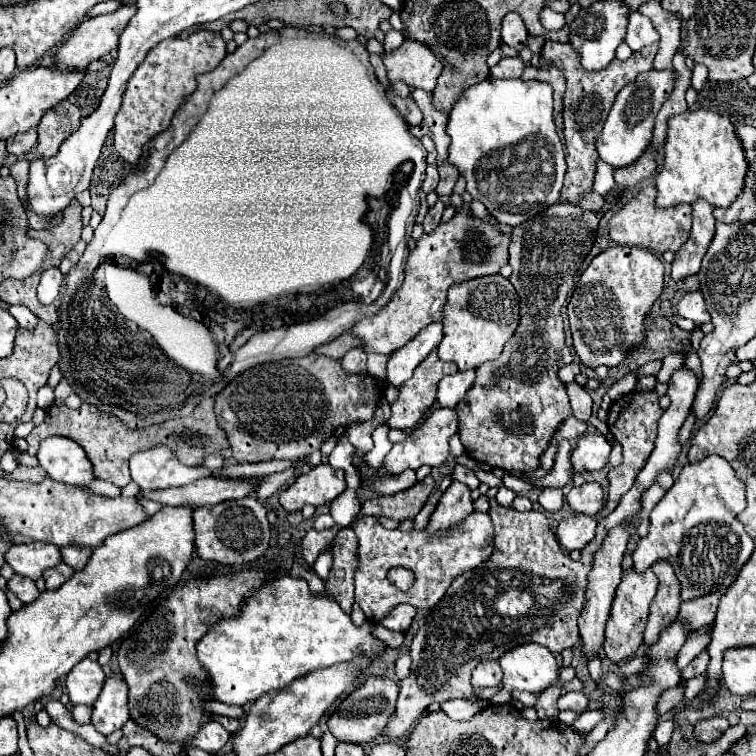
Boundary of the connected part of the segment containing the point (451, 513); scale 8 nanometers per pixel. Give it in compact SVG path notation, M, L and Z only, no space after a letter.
M451 482L451 486L439 498L439 504L429 520L429 530L441 530L459 524L473 512L473 500L469 486L461 482Z

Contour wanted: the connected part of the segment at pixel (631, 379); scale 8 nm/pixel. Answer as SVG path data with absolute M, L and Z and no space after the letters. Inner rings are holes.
M635 372L629 373L626 377L616 382L608 391L607 394L613 399L616 400L620 396L629 394L635 389L638 378Z

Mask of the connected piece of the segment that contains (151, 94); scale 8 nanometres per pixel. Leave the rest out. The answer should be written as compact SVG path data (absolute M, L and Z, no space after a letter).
M199 30L189 38L163 40L147 52L145 60L129 78L121 108L115 114L113 146L125 162L137 164L143 144L149 142L159 132L167 130L175 110L183 104L183 98L195 92L197 88L195 76L211 72L225 58L225 54L227 54L225 40L221 38L219 32L209 32L209 30Z

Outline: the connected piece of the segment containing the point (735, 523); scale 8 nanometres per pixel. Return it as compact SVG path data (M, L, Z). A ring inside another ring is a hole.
M705 456L695 464L687 464L671 490L657 502L649 516L649 534L641 538L639 546L633 552L633 568L643 574L657 560L667 560L681 582L681 600L701 598L703 594L711 594L715 590L727 590L741 566L749 560L755 550L755 540L745 534L743 524L737 520L737 514L745 510L745 484L735 476L729 462L721 456Z

